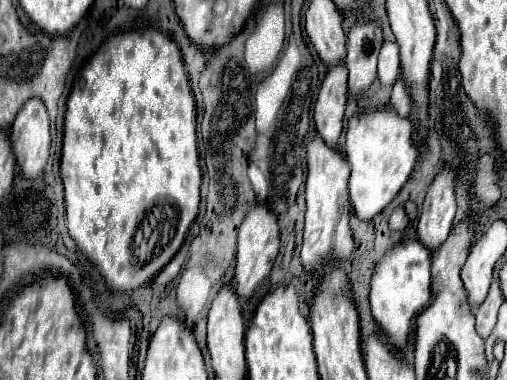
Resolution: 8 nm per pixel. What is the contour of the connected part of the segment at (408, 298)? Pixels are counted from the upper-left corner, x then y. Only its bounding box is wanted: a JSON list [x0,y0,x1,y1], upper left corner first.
[370,239,432,351]

